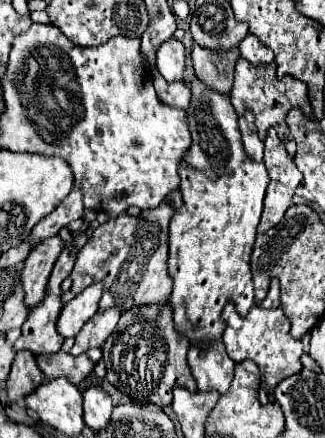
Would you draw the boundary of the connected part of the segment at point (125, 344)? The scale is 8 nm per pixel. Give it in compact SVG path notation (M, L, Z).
M151 305L123 311L115 331L101 347L103 361L107 365L105 379L133 401L151 401L159 407L167 407L173 401L171 393L175 385L183 385L183 389L189 391L197 389L187 365L189 343L175 333L171 315L173 313L169 305L163 305L161 309Z

